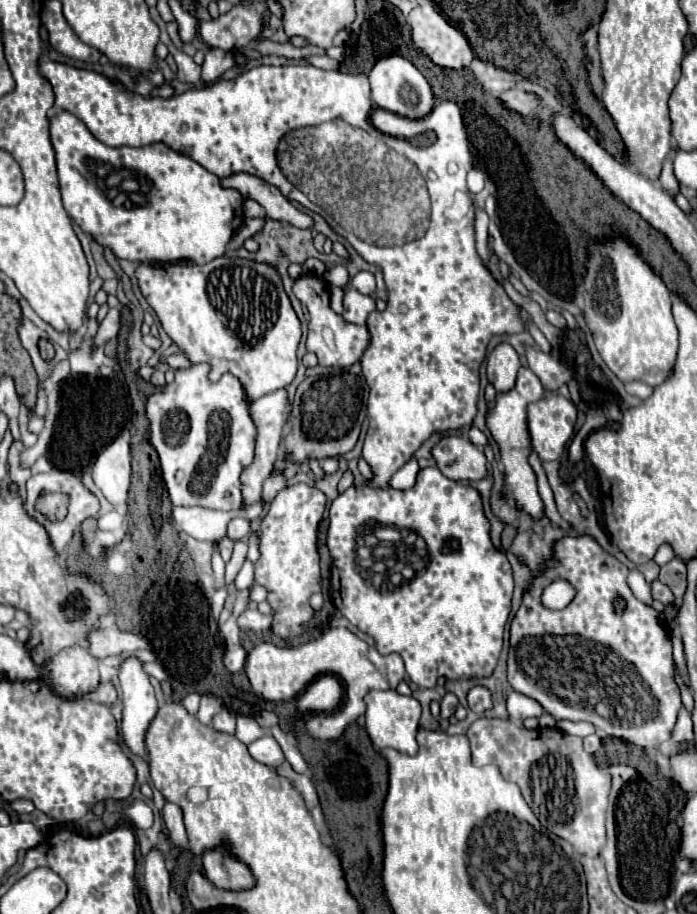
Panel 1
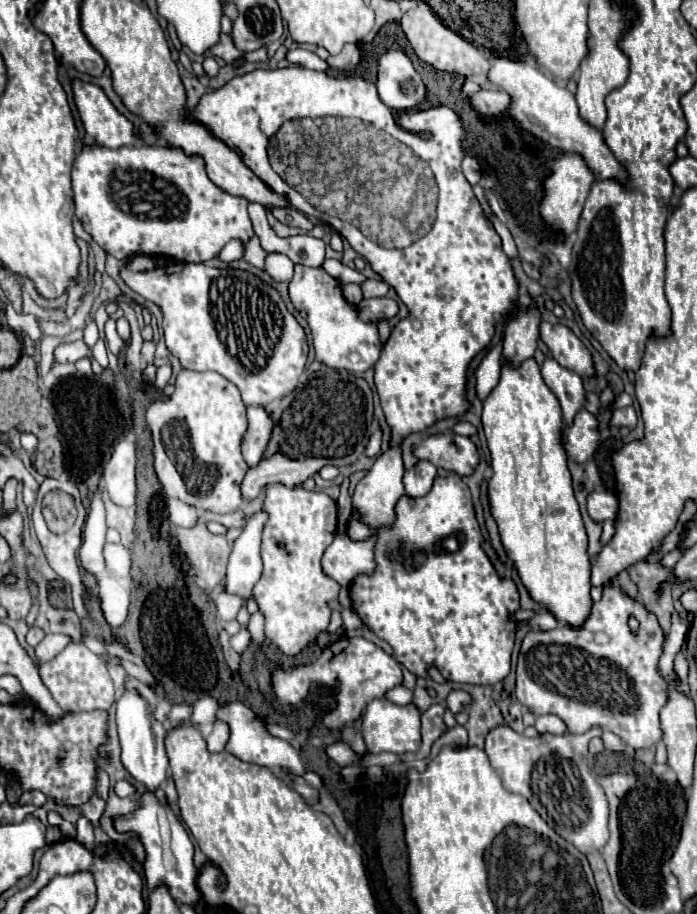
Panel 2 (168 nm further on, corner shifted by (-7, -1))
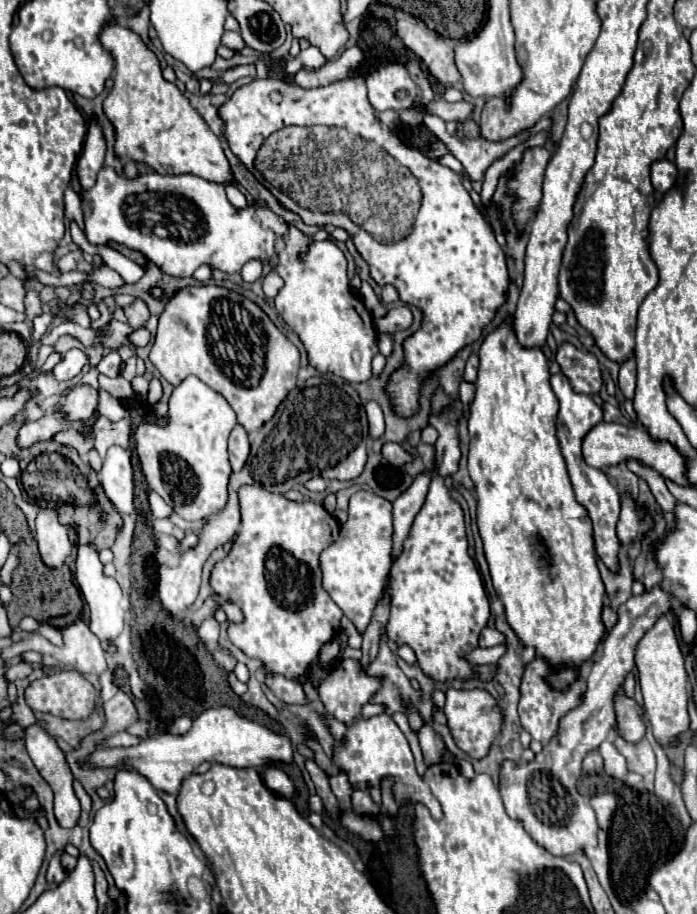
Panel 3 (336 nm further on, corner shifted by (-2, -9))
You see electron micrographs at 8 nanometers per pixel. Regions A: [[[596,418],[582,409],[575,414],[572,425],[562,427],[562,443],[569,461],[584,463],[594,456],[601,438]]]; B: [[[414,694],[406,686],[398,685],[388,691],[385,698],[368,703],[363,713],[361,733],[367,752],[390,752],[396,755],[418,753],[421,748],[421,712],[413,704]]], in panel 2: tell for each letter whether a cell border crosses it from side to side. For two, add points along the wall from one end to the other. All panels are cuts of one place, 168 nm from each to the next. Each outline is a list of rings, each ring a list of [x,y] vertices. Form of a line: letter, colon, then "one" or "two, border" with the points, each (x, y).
A: one
B: two, border (385, 697), (399, 704), (411, 703)

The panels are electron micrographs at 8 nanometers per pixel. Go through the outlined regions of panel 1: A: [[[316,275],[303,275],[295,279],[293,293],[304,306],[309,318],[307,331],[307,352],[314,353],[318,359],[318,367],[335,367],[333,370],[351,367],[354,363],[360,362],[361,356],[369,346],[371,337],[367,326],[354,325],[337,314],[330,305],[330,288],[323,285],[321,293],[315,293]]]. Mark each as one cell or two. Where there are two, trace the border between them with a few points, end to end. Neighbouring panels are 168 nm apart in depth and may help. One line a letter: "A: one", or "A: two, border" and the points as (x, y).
A: one

